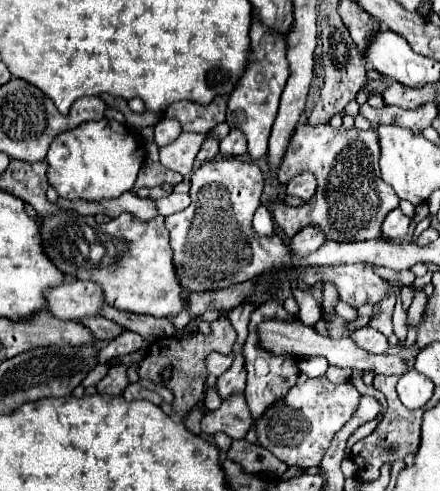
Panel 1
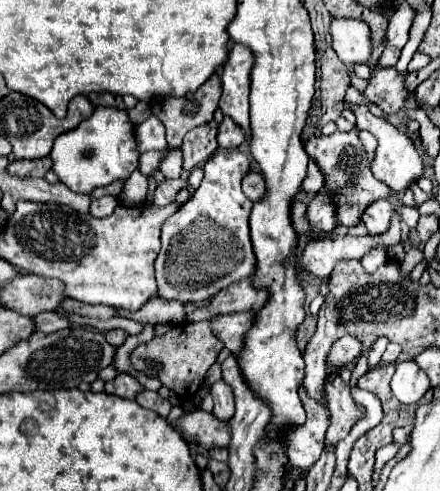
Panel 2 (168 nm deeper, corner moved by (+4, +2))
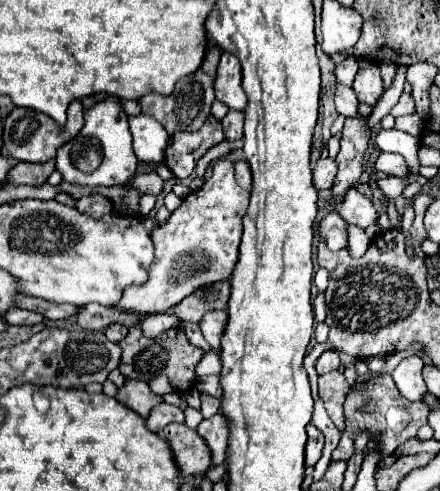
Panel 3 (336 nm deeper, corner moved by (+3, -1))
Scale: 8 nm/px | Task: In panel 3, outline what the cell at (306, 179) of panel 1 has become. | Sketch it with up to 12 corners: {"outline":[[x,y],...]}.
{"outline":[[321,158],[313,172],[317,190],[331,188],[337,162]]}

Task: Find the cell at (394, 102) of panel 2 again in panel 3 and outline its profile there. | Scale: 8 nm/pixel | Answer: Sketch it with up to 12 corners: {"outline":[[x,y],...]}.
{"outline":[[361,68],[353,80],[359,102],[375,106],[383,94],[379,68]]}

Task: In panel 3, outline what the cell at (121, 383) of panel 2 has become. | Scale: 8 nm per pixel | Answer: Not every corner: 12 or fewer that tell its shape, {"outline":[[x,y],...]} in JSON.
{"outline":[[127,380],[117,400],[147,418],[163,398],[143,380]]}

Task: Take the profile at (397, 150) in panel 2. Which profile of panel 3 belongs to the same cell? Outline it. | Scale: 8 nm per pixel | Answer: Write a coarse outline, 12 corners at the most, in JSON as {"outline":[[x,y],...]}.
{"outline":[[339,84],[335,108],[341,116],[357,116],[357,98],[351,86]]}

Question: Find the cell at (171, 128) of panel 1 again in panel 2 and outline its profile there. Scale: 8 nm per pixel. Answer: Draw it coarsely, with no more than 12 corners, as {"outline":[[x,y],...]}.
{"outline":[[158,117],[136,127],[140,153],[166,149],[166,129]]}

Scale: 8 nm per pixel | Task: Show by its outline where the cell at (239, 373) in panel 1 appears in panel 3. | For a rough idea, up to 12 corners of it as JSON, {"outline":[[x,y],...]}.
{"outline":[[217,412],[197,432],[211,450],[211,466],[223,464],[227,422]]}

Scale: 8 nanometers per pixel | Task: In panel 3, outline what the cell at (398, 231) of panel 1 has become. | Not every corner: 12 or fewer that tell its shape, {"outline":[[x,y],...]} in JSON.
{"outline":[[349,188],[339,204],[345,222],[367,228],[379,218],[365,194]]}

